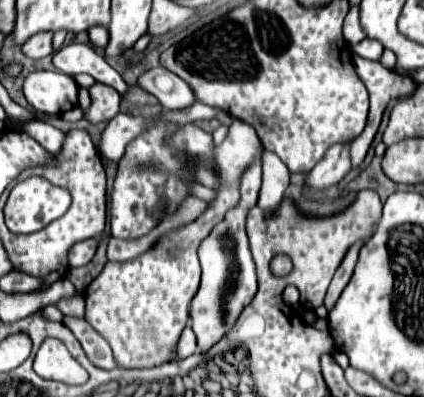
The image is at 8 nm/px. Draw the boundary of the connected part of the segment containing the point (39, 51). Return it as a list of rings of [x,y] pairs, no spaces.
[[[36,33],[32,35],[26,45],[22,45],[22,51],[30,57],[30,59],[42,59],[46,55],[52,53],[52,35],[54,33]]]

